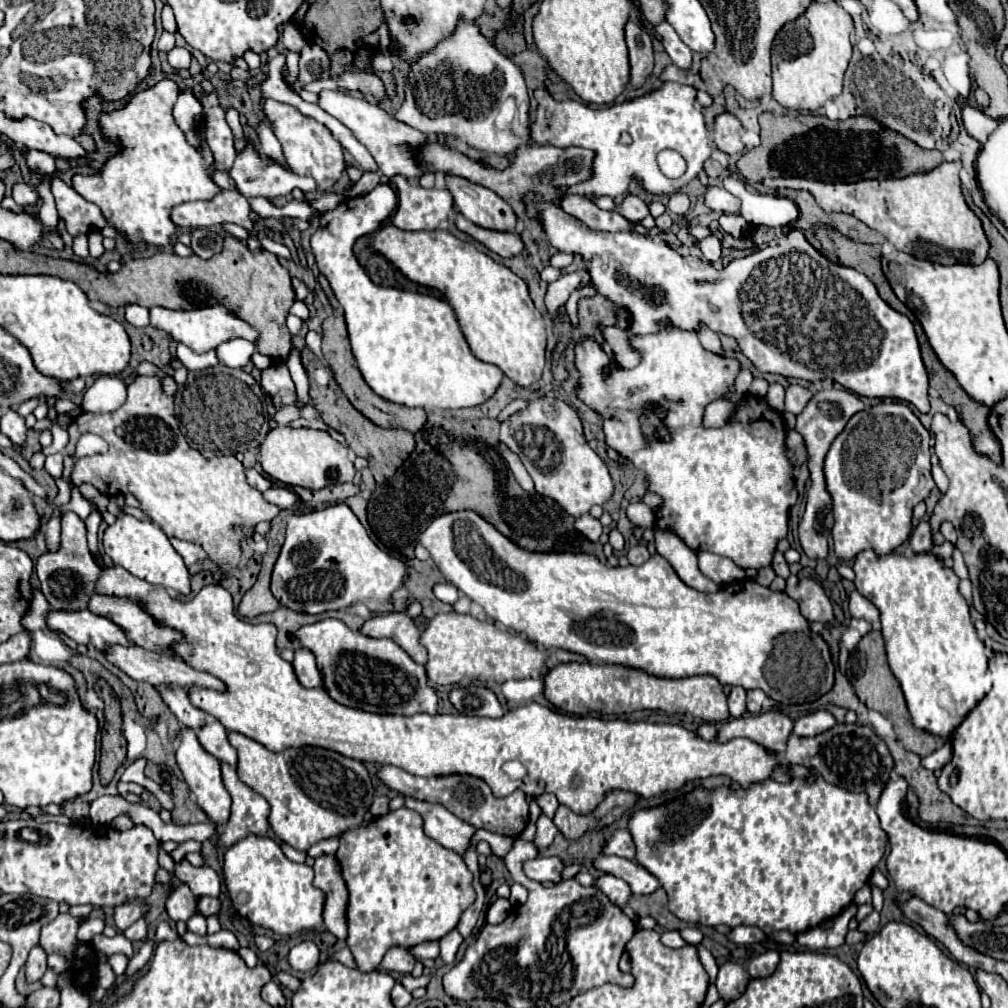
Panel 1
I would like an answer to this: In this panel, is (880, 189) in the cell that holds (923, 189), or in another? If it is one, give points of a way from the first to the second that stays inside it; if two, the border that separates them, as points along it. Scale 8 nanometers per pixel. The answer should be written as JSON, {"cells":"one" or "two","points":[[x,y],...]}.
{"cells":"one","points":[[903,186]]}

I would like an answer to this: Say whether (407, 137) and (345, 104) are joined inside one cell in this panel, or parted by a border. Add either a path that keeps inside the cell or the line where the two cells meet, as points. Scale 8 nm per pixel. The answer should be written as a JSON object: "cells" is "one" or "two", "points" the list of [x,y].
{"cells":"one","points":[[362,128]]}

